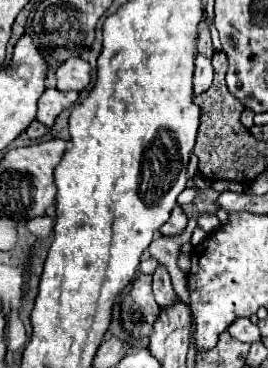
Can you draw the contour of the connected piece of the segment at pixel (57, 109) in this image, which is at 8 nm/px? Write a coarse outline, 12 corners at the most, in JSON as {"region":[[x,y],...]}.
{"region":[[46,88],[38,120],[48,128],[78,100],[78,92]]}

